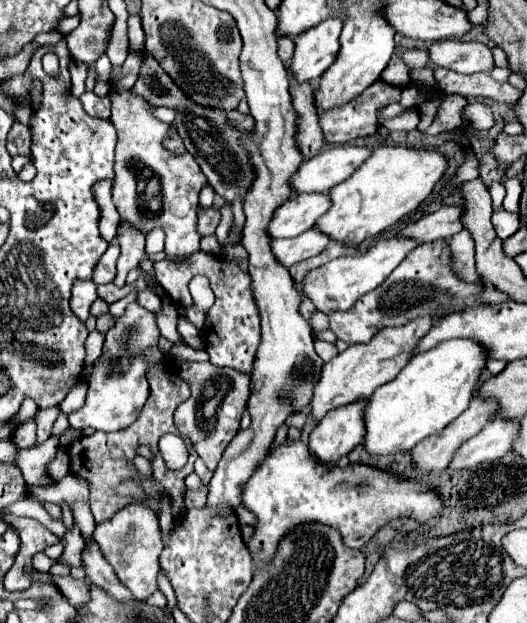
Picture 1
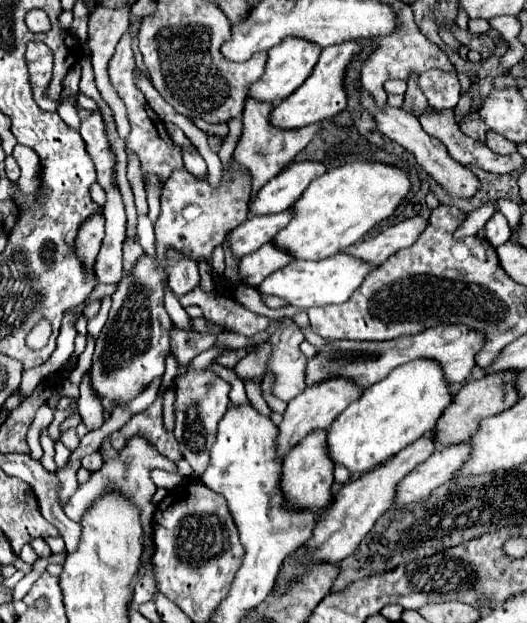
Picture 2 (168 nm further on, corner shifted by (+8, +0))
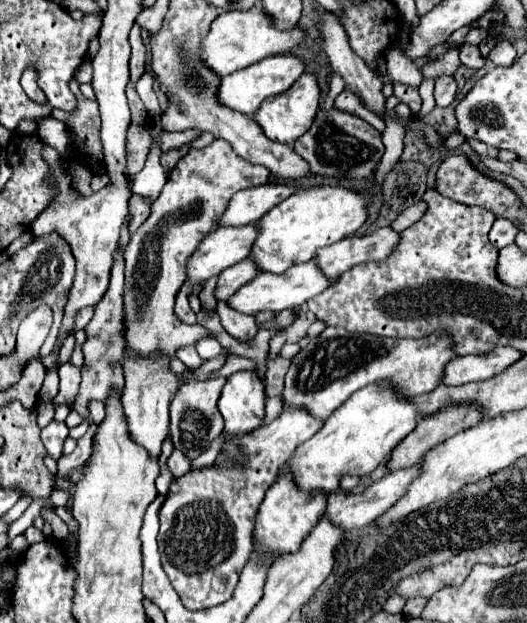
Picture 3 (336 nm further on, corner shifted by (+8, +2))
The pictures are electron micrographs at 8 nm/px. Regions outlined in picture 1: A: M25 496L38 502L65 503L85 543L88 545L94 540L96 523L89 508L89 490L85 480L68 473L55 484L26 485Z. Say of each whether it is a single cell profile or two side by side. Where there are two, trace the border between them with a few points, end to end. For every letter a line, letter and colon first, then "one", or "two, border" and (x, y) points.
A: one

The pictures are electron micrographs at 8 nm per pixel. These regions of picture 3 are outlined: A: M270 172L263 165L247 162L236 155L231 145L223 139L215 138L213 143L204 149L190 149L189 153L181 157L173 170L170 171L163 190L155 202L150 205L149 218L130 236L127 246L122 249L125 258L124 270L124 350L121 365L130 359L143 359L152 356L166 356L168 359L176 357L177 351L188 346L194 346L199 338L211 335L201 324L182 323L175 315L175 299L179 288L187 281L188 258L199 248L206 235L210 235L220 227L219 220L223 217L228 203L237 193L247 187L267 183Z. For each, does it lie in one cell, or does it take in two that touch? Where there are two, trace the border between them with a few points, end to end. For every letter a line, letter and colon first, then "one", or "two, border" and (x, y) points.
A: one

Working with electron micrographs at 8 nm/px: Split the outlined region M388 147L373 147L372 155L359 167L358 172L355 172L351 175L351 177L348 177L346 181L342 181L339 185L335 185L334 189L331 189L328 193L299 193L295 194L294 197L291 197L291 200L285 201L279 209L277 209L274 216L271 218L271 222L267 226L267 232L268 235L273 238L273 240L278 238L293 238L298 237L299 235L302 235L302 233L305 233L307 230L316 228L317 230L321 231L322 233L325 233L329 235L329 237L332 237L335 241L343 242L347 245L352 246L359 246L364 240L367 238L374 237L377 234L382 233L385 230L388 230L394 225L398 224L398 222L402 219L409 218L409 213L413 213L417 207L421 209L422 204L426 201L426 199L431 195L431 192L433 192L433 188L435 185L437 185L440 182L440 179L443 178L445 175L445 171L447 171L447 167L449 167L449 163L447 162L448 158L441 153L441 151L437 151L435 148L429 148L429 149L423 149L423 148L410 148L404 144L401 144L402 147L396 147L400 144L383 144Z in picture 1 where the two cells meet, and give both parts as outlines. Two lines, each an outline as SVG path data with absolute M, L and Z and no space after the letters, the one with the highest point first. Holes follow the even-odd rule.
M400 144L383 145L388 147L377 147L377 149L376 146L373 147L371 157L359 167L358 172L353 173L346 181L335 185L334 189L328 192L331 196L331 209L318 219L318 224L315 224L314 228L329 235L335 241L359 246L367 238L394 227L402 219L409 218L410 216L407 215L413 213L417 207L421 209L435 185L445 175L449 167L448 158L435 148L410 148L404 144L401 144L402 147L396 147Z
M299 193L285 201L277 209L267 226L268 235L273 240L293 238L302 235L318 224L318 219L331 209L328 193Z

